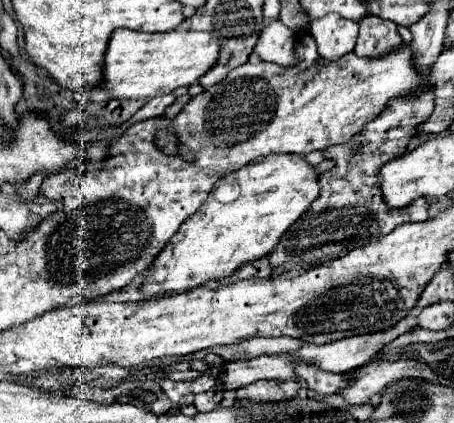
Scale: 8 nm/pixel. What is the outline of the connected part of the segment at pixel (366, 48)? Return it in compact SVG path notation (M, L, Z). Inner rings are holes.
M366 16L360 22L360 36L354 48L356 56L380 58L402 48L404 42L396 30L396 24L378 16Z

